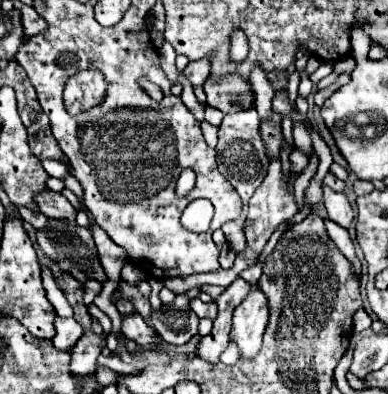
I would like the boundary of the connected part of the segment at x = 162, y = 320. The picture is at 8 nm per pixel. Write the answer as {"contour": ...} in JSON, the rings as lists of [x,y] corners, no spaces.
{"contour":[[[199,287],[177,295],[173,303],[161,305],[161,309],[151,309],[151,321],[157,335],[169,345],[185,345],[191,337],[197,335],[199,317],[189,307],[189,297],[197,297]]]}

